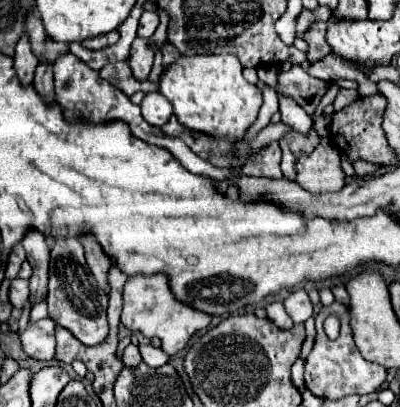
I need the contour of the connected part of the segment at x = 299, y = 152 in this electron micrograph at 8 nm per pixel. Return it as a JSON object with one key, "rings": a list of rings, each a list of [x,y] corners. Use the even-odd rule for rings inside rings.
{"rings":[[[311,129],[309,131],[309,137],[297,133],[297,131],[291,131],[285,135],[285,139],[281,139],[281,149],[283,149],[283,161],[281,161],[281,171],[283,171],[283,177],[289,179],[289,181],[295,181],[297,177],[297,169],[295,169],[295,163],[299,157],[303,155],[309,155],[317,143],[319,143],[319,135]]]}

